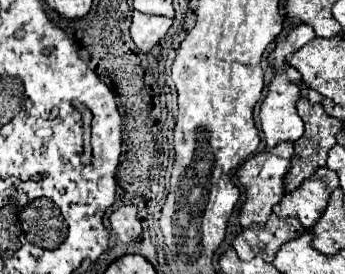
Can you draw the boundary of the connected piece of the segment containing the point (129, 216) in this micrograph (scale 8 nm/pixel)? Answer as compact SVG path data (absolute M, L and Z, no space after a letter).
M125 204L117 210L113 210L113 214L109 216L109 222L111 222L111 230L117 234L117 238L123 244L139 238L139 234L141 234L141 222L137 218L137 206L133 206L133 204Z

